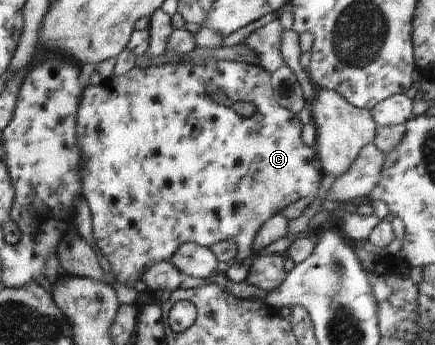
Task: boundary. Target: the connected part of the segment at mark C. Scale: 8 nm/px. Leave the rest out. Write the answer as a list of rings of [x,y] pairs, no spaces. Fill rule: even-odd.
[[[209,60],[205,65],[195,64],[188,61],[172,64],[151,65],[148,68],[134,66],[125,77],[119,79],[119,89],[111,88],[108,82],[98,86],[87,86],[83,90],[83,107],[79,107],[79,141],[83,155],[83,197],[91,211],[92,235],[97,247],[101,249],[102,255],[107,257],[111,264],[110,278],[131,286],[140,279],[141,274],[157,262],[167,261],[180,245],[193,242],[200,246],[210,248],[224,239],[233,239],[238,245],[237,260],[242,261],[247,257],[253,257],[252,243],[257,235],[258,229],[272,215],[279,214],[287,205],[301,197],[307,197],[309,202],[317,197],[323,172],[317,162],[316,150],[305,145],[302,140],[302,127],[304,126],[297,118],[297,114],[279,105],[275,99],[271,87],[270,74],[261,65],[251,65],[245,62],[230,62],[227,60]],[[207,85],[215,85],[221,93],[230,99],[253,103],[258,110],[250,117],[237,115],[232,107],[220,105],[213,100],[205,90]]]

